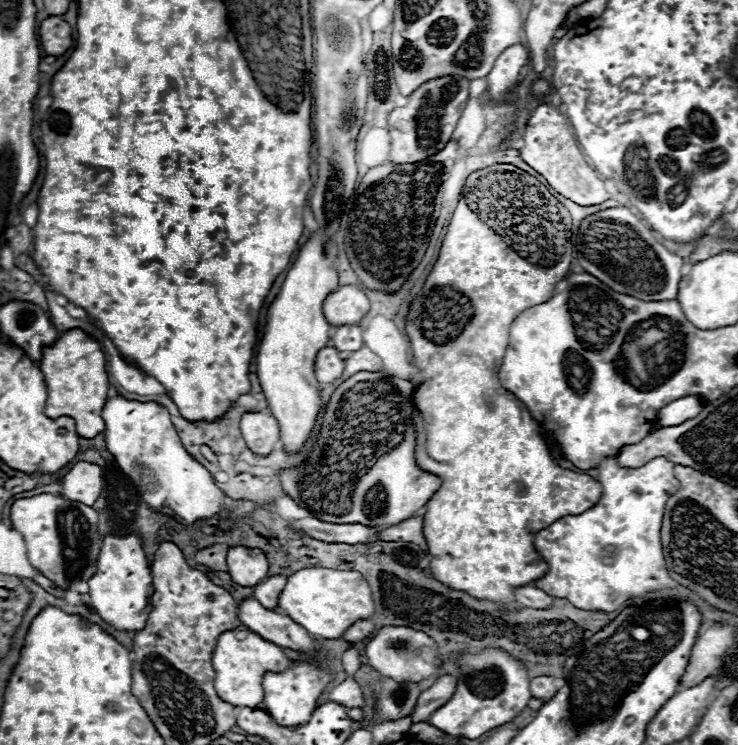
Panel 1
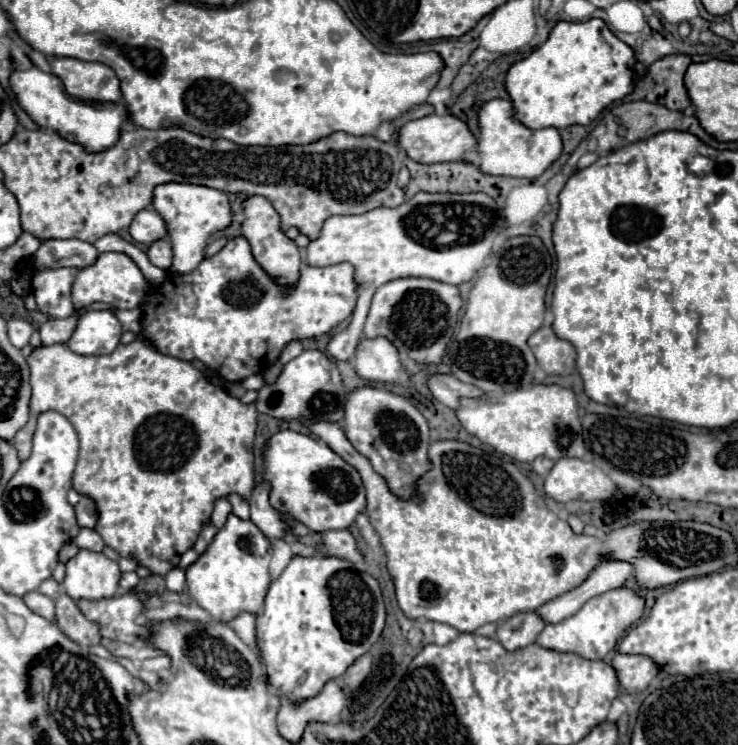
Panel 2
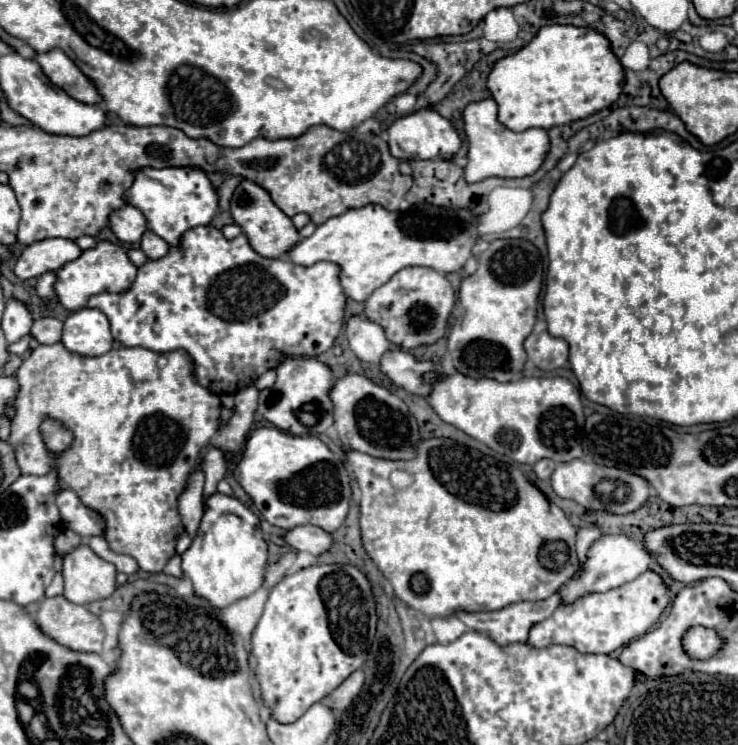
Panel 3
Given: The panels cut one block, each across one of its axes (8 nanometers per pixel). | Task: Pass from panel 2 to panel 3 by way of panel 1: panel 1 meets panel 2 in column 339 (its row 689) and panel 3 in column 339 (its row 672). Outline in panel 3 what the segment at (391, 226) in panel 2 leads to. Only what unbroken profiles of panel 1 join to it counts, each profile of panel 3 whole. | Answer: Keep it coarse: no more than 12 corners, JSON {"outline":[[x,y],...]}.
{"outline":[[370,204],[326,220],[288,258],[342,268],[366,302],[408,266],[460,272],[468,208]]}

